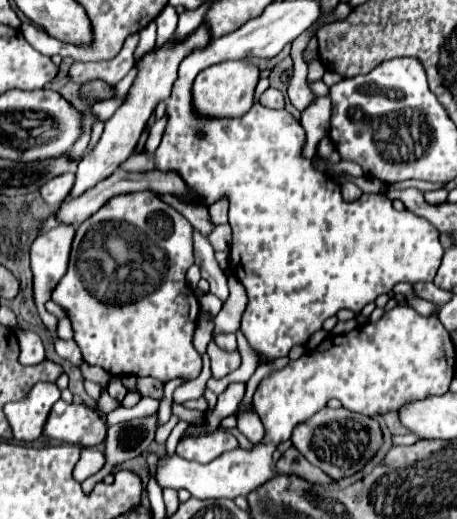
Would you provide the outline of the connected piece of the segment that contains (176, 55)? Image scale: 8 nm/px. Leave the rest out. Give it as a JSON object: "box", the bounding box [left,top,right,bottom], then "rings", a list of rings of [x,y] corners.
{"box":[68,23,212,197],"rings":[[[202,23],[188,39],[184,39],[184,41],[168,41],[164,47],[152,49],[148,55],[144,55],[144,57],[138,61],[138,65],[136,65],[136,67],[138,67],[138,77],[136,77],[132,89],[128,91],[126,103],[106,121],[104,133],[102,133],[98,145],[92,149],[92,153],[84,155],[84,159],[78,163],[76,183],[74,183],[74,187],[72,187],[72,191],[70,191],[68,197],[82,195],[84,191],[92,189],[96,183],[100,183],[102,179],[106,179],[108,175],[112,175],[112,171],[116,171],[116,169],[120,167],[120,163],[124,163],[124,161],[132,155],[132,151],[134,151],[134,147],[136,147],[136,143],[138,143],[138,139],[140,139],[140,135],[142,135],[142,129],[144,129],[146,121],[150,119],[152,111],[156,109],[156,105],[158,105],[160,101],[164,101],[166,97],[170,97],[172,85],[174,85],[176,77],[178,77],[178,65],[180,65],[180,61],[182,61],[194,47],[204,47],[204,45],[208,45],[210,41],[212,41],[210,31],[208,31],[208,27]]]}

